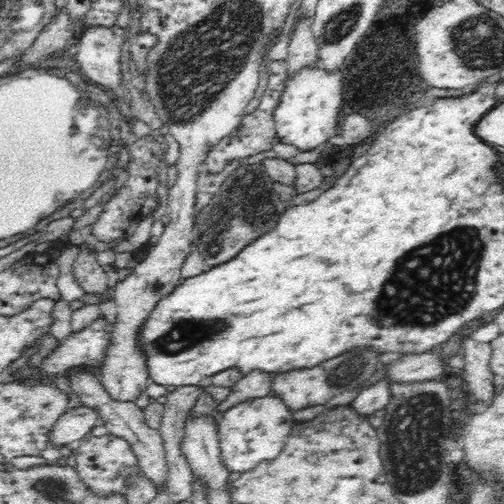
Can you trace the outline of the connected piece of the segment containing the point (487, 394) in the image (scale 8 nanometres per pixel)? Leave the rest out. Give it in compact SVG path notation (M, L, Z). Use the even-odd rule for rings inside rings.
M468 337L461 340L460 350L462 350L461 356L465 362L463 367L466 370L464 380L468 382L476 400L491 401L500 387L499 381L489 367L492 354L491 344Z

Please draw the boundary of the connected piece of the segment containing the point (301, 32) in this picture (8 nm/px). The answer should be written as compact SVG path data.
M310 19L300 20L293 28L287 46L287 74L296 75L303 69L314 69L314 66L320 64L318 56L318 45L316 44Z

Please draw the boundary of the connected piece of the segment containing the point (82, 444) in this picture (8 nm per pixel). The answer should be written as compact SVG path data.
M106 434L102 437L91 435L81 439L78 443L78 454L76 454L76 471L79 478L95 494L101 497L109 497L112 494L123 494L126 490L126 480L130 476L140 476L138 459L132 453L130 445L126 440L116 437L112 434Z

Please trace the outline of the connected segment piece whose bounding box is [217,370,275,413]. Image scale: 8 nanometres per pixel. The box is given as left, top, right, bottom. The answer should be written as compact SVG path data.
M261 370L249 372L246 376L238 379L236 384L231 387L232 393L217 404L217 411L224 413L228 411L228 408L232 408L240 402L246 402L248 398L262 398L270 395L274 377L272 372L262 372Z

